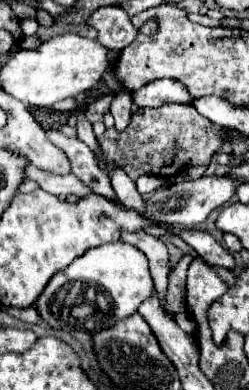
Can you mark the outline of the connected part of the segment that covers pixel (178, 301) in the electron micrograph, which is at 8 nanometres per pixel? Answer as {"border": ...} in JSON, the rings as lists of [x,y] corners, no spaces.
{"border":[[[186,254],[174,270],[170,270],[170,280],[168,280],[168,292],[166,292],[166,300],[168,300],[168,310],[172,314],[180,312],[186,308],[184,304],[184,296],[186,296],[186,270],[190,266],[193,258],[190,254]]]}

